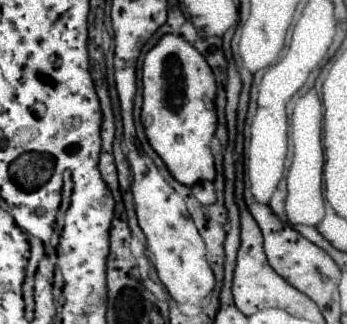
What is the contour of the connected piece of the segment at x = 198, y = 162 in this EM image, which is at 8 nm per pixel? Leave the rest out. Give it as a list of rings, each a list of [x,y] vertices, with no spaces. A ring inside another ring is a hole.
[[[166,33],[156,43],[156,47],[152,47],[144,57],[142,85],[144,85],[142,125],[146,129],[146,137],[152,145],[152,149],[166,163],[172,177],[188,187],[194,183],[212,181],[216,175],[214,159],[212,159],[212,151],[210,151],[210,141],[212,141],[214,131],[216,131],[216,109],[214,109],[216,81],[214,81],[212,69],[208,67],[206,59],[184,37]]]

